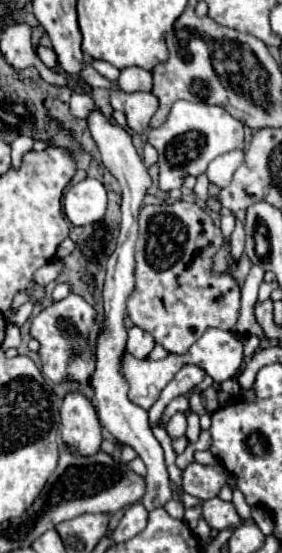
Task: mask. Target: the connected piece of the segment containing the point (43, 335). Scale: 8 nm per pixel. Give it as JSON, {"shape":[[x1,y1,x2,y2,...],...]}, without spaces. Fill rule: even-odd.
{"shape":[[74,293,43,309,31,320,30,335,40,343,38,355,42,361,44,375,54,383,62,383,66,379,74,379,78,383,90,381,94,373,94,341,98,331,100,323,96,321,94,307],[88,345,90,351,86,349]]}

